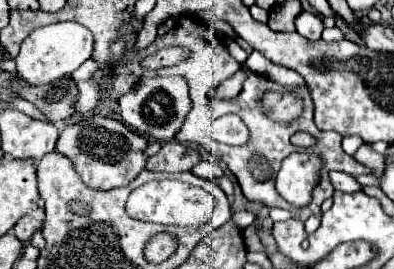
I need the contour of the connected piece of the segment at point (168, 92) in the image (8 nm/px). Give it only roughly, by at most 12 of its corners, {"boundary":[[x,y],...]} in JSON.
{"boundary":[[182,76],[142,78],[120,98],[126,126],[168,142],[190,112]]}

